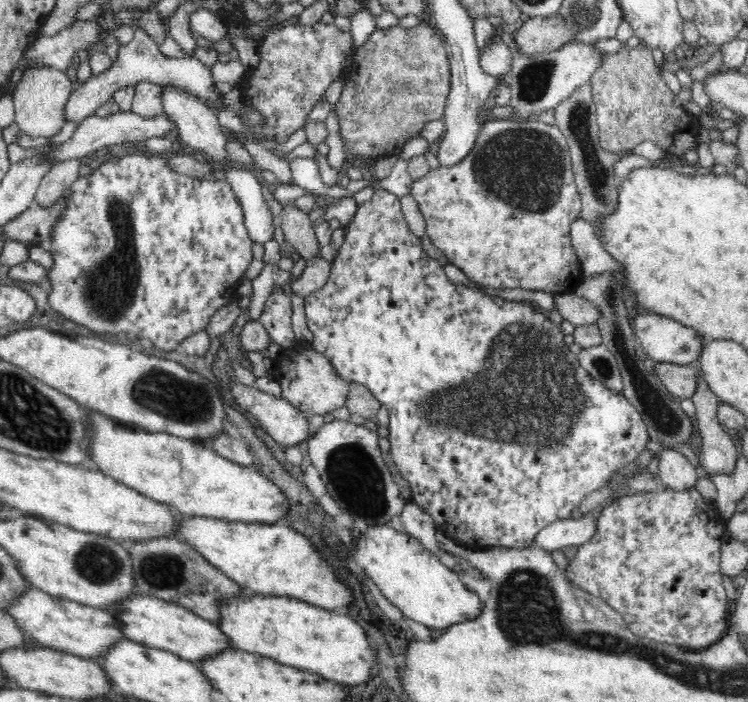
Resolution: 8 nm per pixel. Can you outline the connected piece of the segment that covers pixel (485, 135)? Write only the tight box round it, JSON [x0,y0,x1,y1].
[408,118,583,294]

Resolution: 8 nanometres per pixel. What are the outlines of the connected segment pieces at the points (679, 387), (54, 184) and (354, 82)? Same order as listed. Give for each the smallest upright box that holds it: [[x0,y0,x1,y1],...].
[[653,362,701,400],[34,159,85,207],[336,22,451,160]]

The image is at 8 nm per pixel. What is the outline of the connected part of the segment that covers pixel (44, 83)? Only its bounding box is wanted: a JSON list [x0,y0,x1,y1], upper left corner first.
[12,62,72,139]

